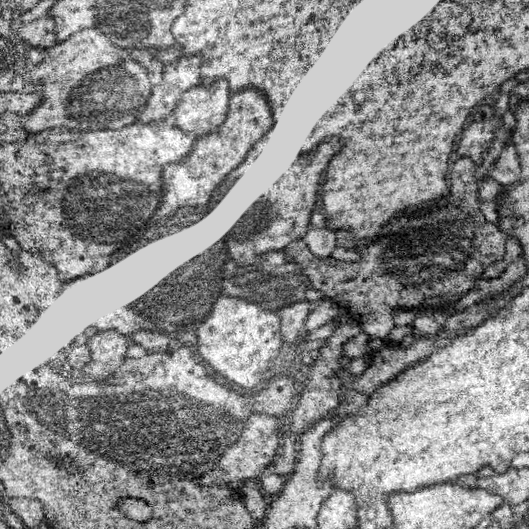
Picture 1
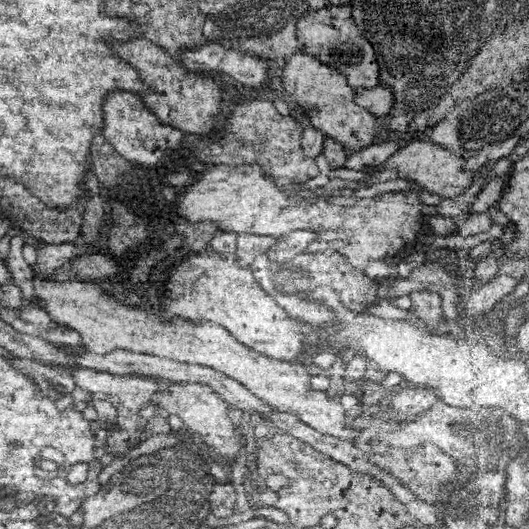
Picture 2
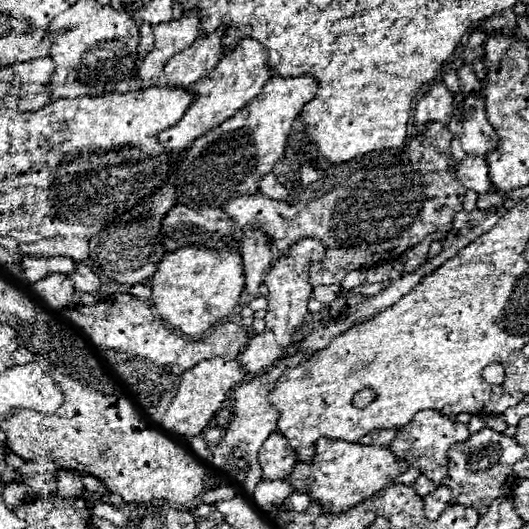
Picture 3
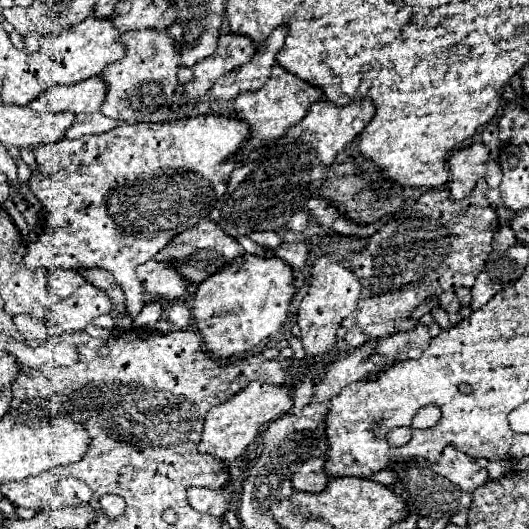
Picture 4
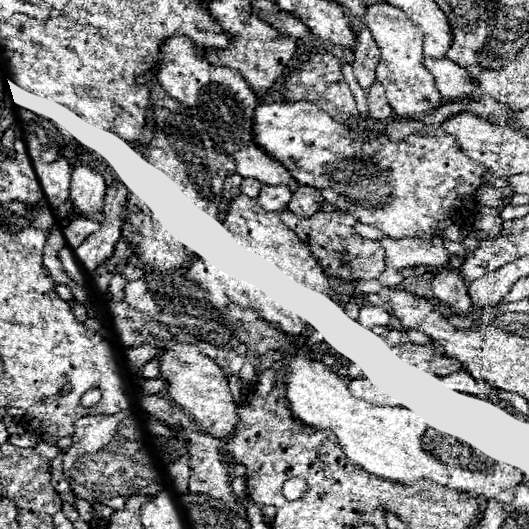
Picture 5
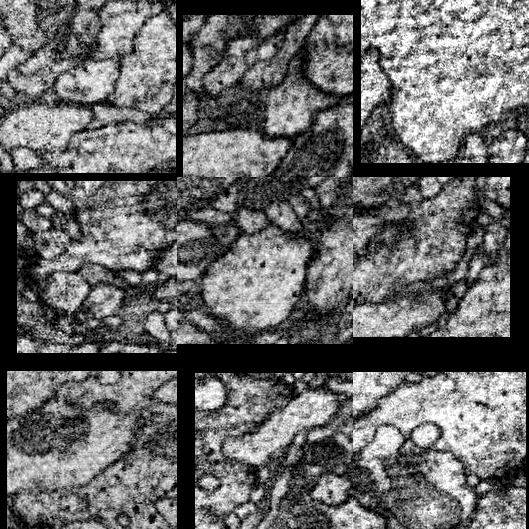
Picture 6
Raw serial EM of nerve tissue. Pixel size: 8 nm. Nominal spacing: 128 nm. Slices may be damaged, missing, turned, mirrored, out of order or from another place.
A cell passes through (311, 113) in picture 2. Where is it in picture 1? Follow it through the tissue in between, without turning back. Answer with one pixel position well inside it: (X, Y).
(89, 84)

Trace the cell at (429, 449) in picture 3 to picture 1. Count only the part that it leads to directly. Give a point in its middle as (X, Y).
(517, 486)

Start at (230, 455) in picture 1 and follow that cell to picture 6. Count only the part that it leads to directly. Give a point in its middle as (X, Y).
(314, 408)

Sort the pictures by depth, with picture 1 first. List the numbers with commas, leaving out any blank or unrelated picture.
1, 3, 4, 6, 5, 2

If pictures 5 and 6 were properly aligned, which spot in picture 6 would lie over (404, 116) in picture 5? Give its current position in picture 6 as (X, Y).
(149, 115)

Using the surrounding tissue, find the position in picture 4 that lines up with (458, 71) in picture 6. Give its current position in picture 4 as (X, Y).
(450, 85)

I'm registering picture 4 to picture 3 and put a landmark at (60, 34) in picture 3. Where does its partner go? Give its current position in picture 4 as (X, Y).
(93, 71)

